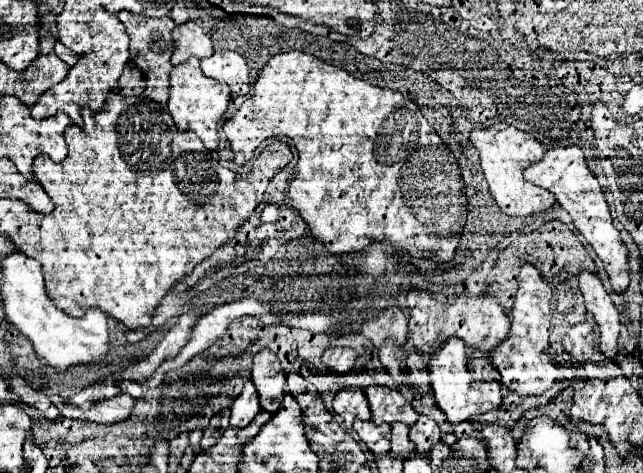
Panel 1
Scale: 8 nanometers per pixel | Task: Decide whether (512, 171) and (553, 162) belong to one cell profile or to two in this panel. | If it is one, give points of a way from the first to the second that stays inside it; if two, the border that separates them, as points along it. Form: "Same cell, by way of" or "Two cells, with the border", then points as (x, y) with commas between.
Two cells, with the border (550, 148), (545, 153), (543, 160), (526, 168), (523, 175), (529, 183), (551, 192), (556, 197), (557, 203)

